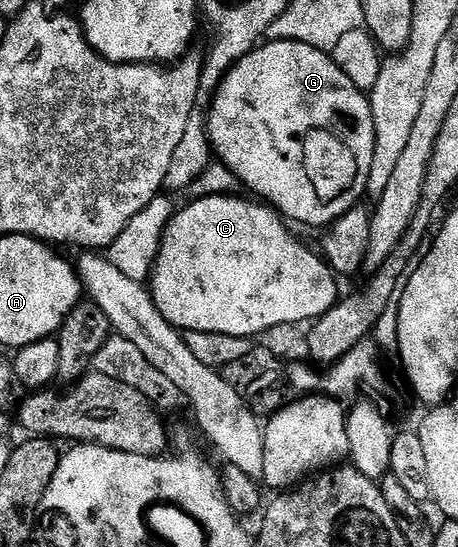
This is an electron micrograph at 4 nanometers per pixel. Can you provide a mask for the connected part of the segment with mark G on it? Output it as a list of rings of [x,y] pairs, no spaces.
[[[277,39],[264,42],[245,57],[241,57],[241,61],[237,61],[237,65],[233,65],[233,69],[221,81],[211,100],[207,117],[207,136],[211,139],[211,149],[217,156],[218,162],[225,164],[236,175],[240,184],[252,191],[250,192],[252,196],[266,201],[283,216],[284,220],[292,224],[304,223],[307,227],[326,229],[345,213],[352,211],[362,200],[359,198],[367,195],[369,169],[373,165],[375,144],[375,122],[371,112],[371,100],[361,89],[357,89],[357,85],[353,85],[353,81],[349,81],[349,77],[345,77],[345,73],[341,73],[341,69],[328,52],[313,49],[313,45]]]

